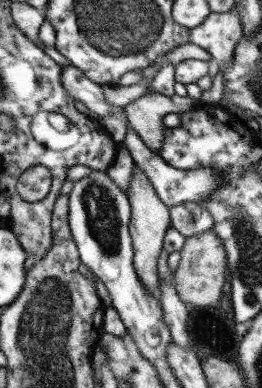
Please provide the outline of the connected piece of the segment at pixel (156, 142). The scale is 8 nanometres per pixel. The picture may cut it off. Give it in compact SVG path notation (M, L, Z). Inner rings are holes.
M146 90L133 102L125 104L123 110L126 124L139 135L143 145L153 154L159 155L163 147L164 131L163 116L173 112L189 112L195 108L198 101L191 97L165 96L157 92Z

